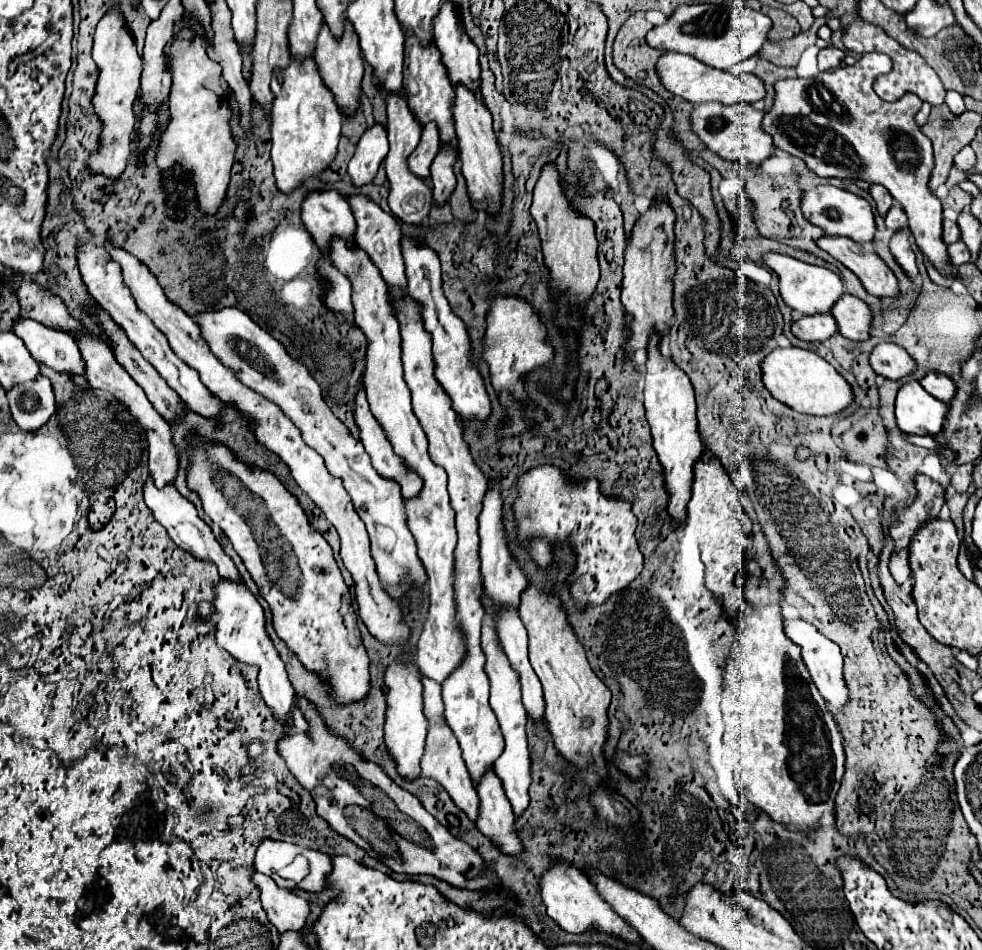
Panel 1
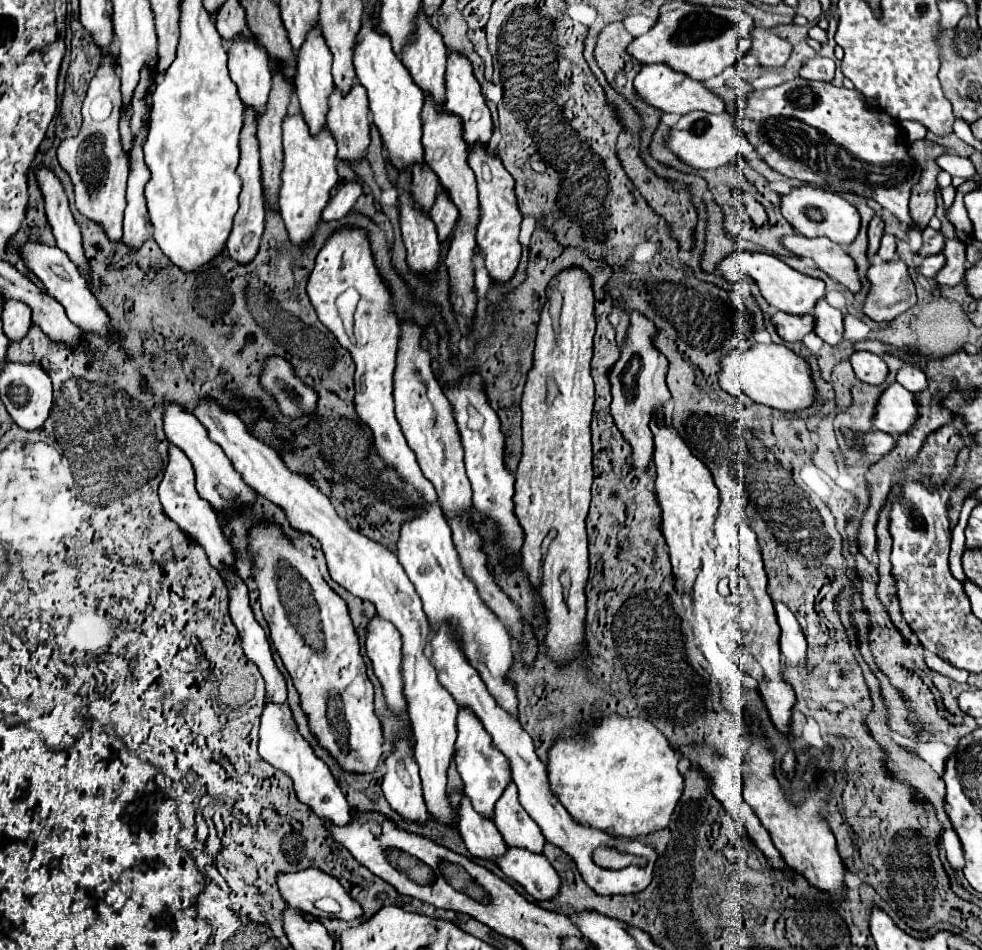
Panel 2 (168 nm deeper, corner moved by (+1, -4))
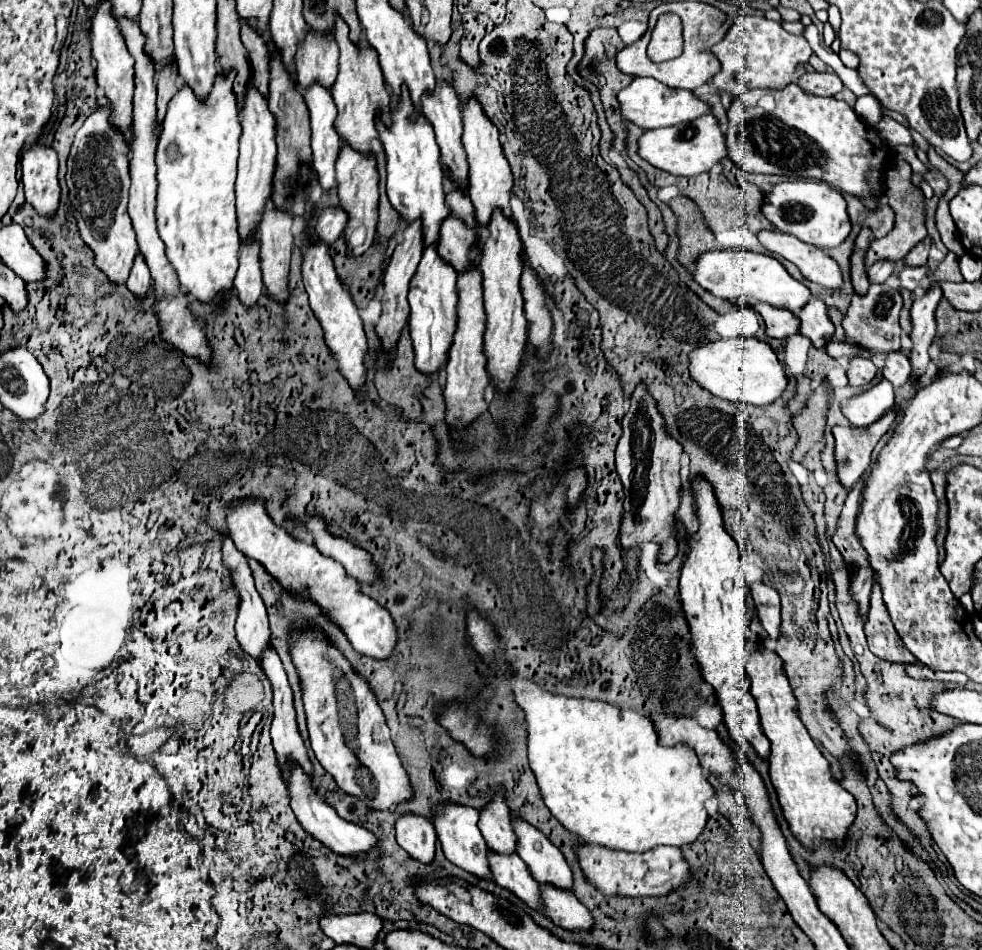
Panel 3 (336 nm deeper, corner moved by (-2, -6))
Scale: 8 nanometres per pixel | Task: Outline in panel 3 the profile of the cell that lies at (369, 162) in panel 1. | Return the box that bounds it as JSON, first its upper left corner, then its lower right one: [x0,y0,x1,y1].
[315,207,347,243]

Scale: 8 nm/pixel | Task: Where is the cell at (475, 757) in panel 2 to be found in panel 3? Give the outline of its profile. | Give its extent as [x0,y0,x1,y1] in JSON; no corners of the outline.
[479,793,517,855]

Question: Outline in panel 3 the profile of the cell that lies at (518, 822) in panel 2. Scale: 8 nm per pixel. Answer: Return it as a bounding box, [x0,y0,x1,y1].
[511,821,573,891]

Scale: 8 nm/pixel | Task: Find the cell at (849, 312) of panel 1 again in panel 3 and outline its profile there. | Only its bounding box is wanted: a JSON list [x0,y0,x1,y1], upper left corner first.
[795,297,833,349]

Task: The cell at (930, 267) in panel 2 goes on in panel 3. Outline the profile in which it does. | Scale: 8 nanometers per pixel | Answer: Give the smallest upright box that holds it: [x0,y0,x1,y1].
[897,267,927,291]

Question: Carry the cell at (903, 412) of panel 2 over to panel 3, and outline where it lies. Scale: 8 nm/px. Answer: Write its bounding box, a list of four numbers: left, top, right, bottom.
[841,381,895,427]

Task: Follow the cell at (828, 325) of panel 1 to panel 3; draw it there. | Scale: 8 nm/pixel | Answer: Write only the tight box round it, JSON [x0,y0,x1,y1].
[751,303,799,339]

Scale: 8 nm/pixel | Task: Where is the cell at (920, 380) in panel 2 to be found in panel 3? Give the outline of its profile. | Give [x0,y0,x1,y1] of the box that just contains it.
[881,351,911,389]

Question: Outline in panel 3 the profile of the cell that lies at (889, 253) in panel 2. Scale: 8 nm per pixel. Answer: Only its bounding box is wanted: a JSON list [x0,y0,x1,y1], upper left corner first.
[867,263,893,283]

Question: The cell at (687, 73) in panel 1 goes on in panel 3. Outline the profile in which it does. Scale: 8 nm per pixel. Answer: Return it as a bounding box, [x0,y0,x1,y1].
[617,77,711,129]

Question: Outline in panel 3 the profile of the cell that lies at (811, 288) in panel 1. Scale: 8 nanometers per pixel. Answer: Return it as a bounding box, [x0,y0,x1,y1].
[691,249,811,313]

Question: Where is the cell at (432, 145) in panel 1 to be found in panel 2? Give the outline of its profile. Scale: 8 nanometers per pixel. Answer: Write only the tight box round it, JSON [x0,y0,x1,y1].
[412,163,440,211]

